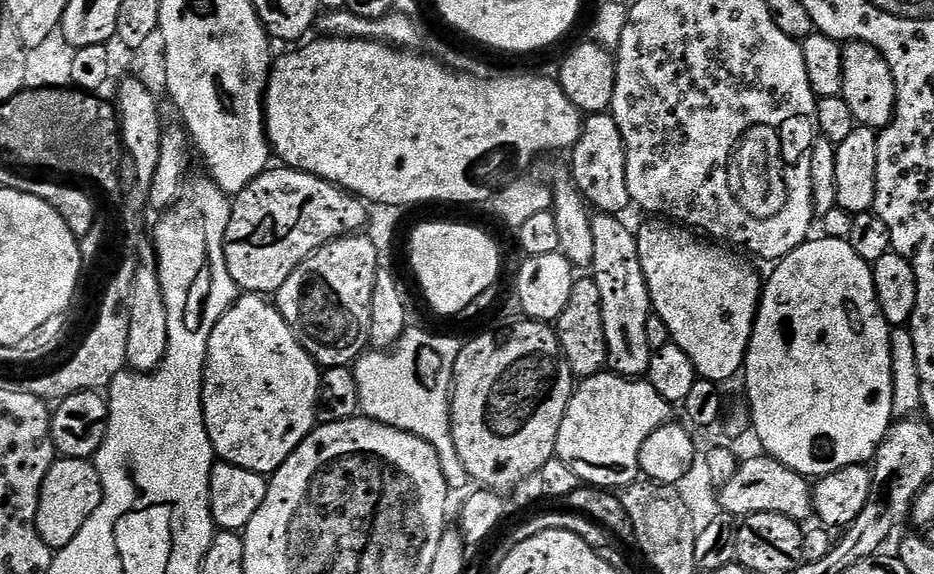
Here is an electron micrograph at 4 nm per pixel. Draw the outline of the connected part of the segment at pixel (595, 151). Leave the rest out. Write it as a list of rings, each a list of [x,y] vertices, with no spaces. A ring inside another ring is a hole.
[[[608,112],[589,115],[580,125],[580,137],[571,148],[572,177],[585,201],[600,214],[624,214],[630,208],[630,190],[626,186],[626,150],[618,122]]]

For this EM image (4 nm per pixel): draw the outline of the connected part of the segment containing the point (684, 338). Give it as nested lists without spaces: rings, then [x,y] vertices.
[[[668,222],[652,223],[656,224],[644,224],[638,228],[636,245],[655,315],[666,322],[671,343],[688,355],[703,379],[725,382],[743,369],[748,343],[752,341],[752,327],[756,324],[756,311],[760,308],[762,280],[746,265],[739,264],[731,256],[731,251],[701,238],[695,231]]]

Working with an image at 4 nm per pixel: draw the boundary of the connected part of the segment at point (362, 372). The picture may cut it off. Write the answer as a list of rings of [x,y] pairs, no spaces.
[[[409,326],[398,338],[398,342],[387,350],[368,350],[355,361],[356,386],[360,395],[360,412],[369,420],[388,424],[403,432],[425,440],[431,446],[442,466],[449,489],[469,487],[470,481],[452,441],[452,409],[450,393],[452,391],[452,371],[462,347],[461,341],[452,336],[435,336],[432,332],[423,332],[420,328]]]

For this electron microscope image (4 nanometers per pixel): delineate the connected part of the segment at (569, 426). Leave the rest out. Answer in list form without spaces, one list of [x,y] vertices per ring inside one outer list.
[[[611,370],[581,379],[566,406],[562,426],[558,426],[555,459],[566,462],[566,466],[574,470],[581,482],[593,488],[619,490],[628,484],[635,484],[638,480],[642,442],[646,442],[654,430],[669,423],[673,419],[672,412],[673,405],[664,400],[662,394],[658,394],[658,390],[648,384],[647,379],[617,376]]]

